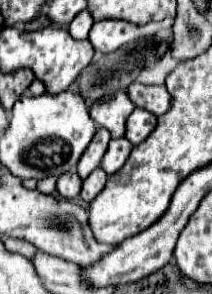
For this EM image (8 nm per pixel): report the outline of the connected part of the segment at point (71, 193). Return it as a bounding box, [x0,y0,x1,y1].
[56,173,82,199]

